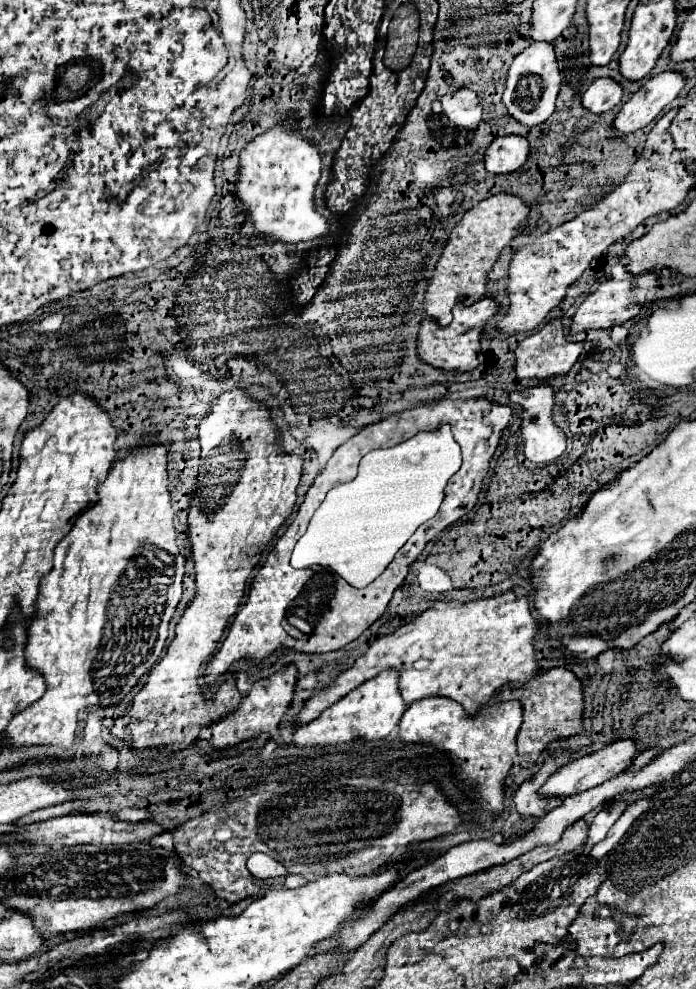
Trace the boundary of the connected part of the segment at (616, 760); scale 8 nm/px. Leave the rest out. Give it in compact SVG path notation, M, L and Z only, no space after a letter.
M623 738L623 740L615 740L613 744L607 744L605 748L589 754L589 756L583 756L583 758L577 758L575 762L569 762L565 764L563 768L559 768L541 788L541 794L543 796L573 796L573 794L579 794L579 792L585 792L589 788L595 788L599 784L603 784L605 780L629 770L633 766L633 760L635 756L639 754L637 750L637 742L633 738Z

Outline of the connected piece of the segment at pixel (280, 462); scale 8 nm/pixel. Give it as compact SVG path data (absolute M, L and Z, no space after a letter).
M235 388L229 392L223 392L211 412L201 418L199 422L199 442L201 444L223 444L225 464L215 480L215 492L217 492L217 504L215 512L189 512L199 514L199 518L187 518L189 520L189 544L191 544L191 560L195 564L195 586L197 594L187 604L187 608L181 614L181 620L175 626L175 638L167 648L167 654L153 666L153 670L147 674L145 686L135 694L127 716L117 718L111 732L113 736L127 740L129 746L143 750L151 746L171 746L173 750L183 750L187 744L191 744L199 730L221 716L233 712L241 702L241 692L235 686L235 678L225 680L223 684L215 686L213 692L201 692L199 686L199 672L205 668L205 664L211 660L213 652L217 650L225 628L229 626L231 616L237 614L241 606L241 598L245 592L245 584L251 578L253 568L259 564L263 548L273 540L279 526L287 520L291 514L291 508L295 504L295 488L301 478L303 470L303 456L299 454L287 454L283 450L283 438L281 432L271 416L271 408L249 396L247 390Z

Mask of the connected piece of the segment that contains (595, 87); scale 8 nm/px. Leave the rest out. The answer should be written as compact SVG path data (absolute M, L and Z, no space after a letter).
M597 78L583 94L581 102L587 110L595 114L609 112L623 98L623 88L613 78Z

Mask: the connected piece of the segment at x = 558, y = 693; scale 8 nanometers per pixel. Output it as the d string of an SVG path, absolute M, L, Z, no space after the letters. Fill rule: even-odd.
M563 667L547 670L519 688L501 688L497 698L519 700L523 704L523 724L517 734L517 752L521 766L535 764L551 740L573 736L583 728L583 686L573 672Z

